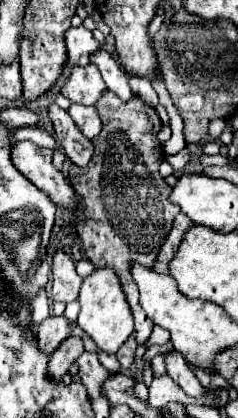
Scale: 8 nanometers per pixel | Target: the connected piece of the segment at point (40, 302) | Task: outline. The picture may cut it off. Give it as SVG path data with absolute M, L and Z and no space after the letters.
M39 290L39 292L35 294L31 308L33 308L33 324L35 324L35 326L41 324L41 322L49 316L49 302L47 302L45 290Z

